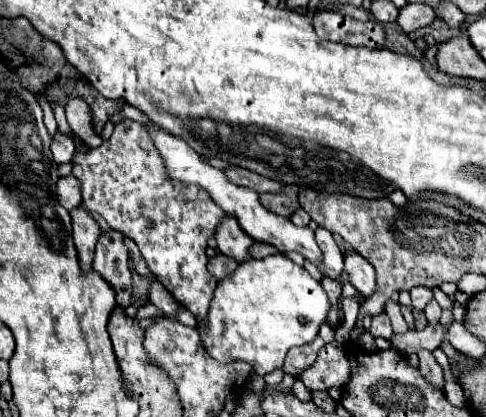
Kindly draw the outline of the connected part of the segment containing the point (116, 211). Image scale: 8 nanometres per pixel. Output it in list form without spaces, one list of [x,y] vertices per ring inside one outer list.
[[[129,118],[115,124],[111,138],[103,140],[99,148],[77,152],[71,162],[73,162],[73,176],[81,182],[83,206],[103,216],[113,230],[119,230],[121,234],[133,238],[143,258],[147,260],[147,266],[157,276],[157,280],[173,294],[173,298],[179,304],[191,310],[199,322],[205,322],[209,304],[213,300],[213,292],[217,288],[217,280],[213,280],[213,276],[207,272],[205,250],[207,250],[207,240],[215,236],[215,228],[225,218],[225,212],[211,200],[211,196],[207,196],[201,188],[197,188],[197,185],[167,180],[163,160],[155,150],[143,124]]]

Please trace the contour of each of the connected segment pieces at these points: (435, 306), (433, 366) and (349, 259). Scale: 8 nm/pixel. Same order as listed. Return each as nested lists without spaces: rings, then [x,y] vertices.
[[[432,299],[424,309],[428,323],[435,324],[439,322],[442,316],[442,309],[435,299]]]
[[[421,349],[417,352],[419,356],[419,370],[425,378],[429,378],[429,382],[437,384],[439,390],[443,390],[443,368],[439,366],[439,362],[435,360],[435,356],[429,350]]]
[[[357,252],[345,254],[345,272],[349,274],[349,282],[365,296],[369,298],[377,290],[377,276],[375,268]]]

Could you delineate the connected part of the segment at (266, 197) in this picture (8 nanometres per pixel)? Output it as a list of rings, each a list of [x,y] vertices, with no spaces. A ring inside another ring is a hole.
[[[287,186],[281,194],[261,194],[261,204],[281,216],[291,216],[295,210],[299,210],[297,200],[297,186]]]

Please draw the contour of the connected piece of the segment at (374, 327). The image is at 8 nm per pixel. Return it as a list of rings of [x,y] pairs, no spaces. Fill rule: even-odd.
[[[385,312],[373,316],[369,332],[371,332],[371,336],[381,336],[381,338],[389,340],[393,336],[393,330],[391,330],[391,324],[389,324],[389,316],[385,316]]]

